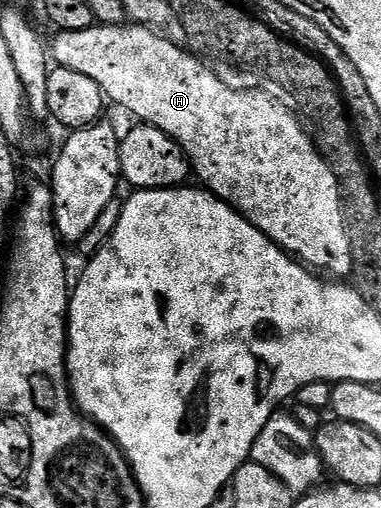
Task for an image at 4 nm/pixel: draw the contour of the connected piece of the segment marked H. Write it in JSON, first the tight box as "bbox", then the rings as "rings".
{"bbox":[49,23,351,279],"rings":[[[96,23],[85,31],[59,31],[54,35],[55,42],[49,45],[50,60],[58,67],[69,67],[69,71],[89,75],[89,79],[101,87],[110,104],[112,101],[125,112],[132,113],[136,122],[165,131],[165,135],[181,147],[191,164],[192,174],[196,178],[199,176],[198,184],[206,192],[233,206],[257,227],[257,231],[273,239],[273,243],[312,270],[331,279],[351,277],[351,244],[347,238],[339,181],[333,175],[331,164],[319,154],[312,134],[294,112],[291,114],[267,93],[258,93],[255,89],[230,89],[210,69],[212,66],[206,60],[182,45],[174,45],[162,33],[146,25]]]}

